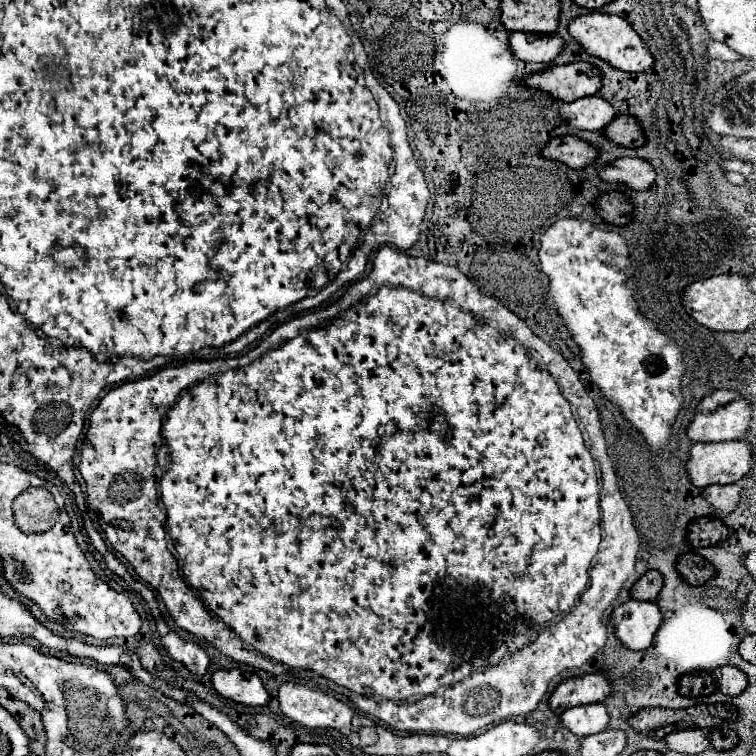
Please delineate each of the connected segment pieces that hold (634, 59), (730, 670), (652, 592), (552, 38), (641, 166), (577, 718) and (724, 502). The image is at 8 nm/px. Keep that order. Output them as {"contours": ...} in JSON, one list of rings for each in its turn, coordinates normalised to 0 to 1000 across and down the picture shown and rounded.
{"contours":[[[[783,16],[775,21],[759,24],[754,29],[751,40],[772,61],[772,66],[778,71],[786,71],[791,77],[804,79],[812,90],[820,90],[828,95],[854,95],[865,85],[865,74],[862,74],[857,58],[849,53],[849,48],[844,48],[844,42],[839,42],[836,32],[828,29],[823,21]]],[[[955,881],[955,884],[944,886],[942,892],[944,892],[944,897],[947,897],[950,907],[952,907],[952,915],[958,915],[963,921],[976,921],[989,907],[989,894],[979,884]]],[[[857,754],[836,778],[836,791],[865,796],[876,780],[876,759],[870,754]]],[[[677,42],[675,63],[683,77],[693,82],[728,85],[749,63],[749,56],[738,45],[706,45],[706,42]]],[[[839,206],[812,212],[810,217],[794,222],[794,235],[804,241],[825,241],[841,251],[854,251],[865,241],[868,225],[857,212]]],[[[788,929],[788,931],[751,937],[743,944],[743,958],[765,974],[780,974],[780,971],[791,971],[802,966],[807,955],[804,950],[807,944],[802,942],[802,931]]],[[[942,640],[937,646],[931,646],[931,656],[934,661],[950,675],[955,677],[955,683],[966,680],[976,664],[979,664],[979,653],[981,653],[981,643],[976,640]]]]}

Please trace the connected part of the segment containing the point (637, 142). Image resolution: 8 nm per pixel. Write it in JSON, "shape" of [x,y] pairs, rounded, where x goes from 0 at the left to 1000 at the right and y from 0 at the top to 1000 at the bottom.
{"shape":[[[815,153],[812,161],[807,167],[799,169],[799,177],[817,188],[820,193],[831,193],[831,196],[844,196],[849,190],[854,190],[854,180],[849,175],[847,159],[841,159],[839,153]]]}

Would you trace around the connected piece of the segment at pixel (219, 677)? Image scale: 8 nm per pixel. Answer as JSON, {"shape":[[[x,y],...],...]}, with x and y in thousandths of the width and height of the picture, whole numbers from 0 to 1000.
{"shape":[[[286,886],[280,894],[280,905],[288,918],[328,934],[349,934],[354,926],[354,915],[344,894],[328,886]]]}

